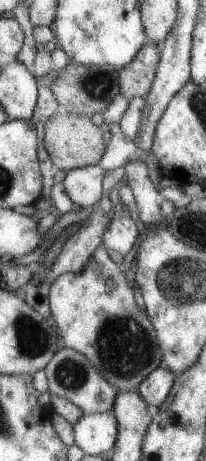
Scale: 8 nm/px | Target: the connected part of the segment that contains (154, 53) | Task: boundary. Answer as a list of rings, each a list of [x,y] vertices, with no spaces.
[[[148,41],[147,45],[138,51],[133,62],[118,70],[121,95],[133,99],[143,98],[150,93],[162,61],[161,53],[160,45]]]

